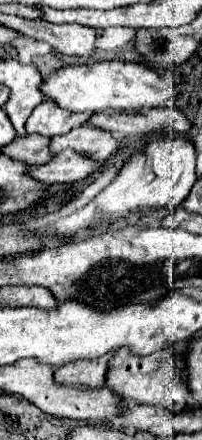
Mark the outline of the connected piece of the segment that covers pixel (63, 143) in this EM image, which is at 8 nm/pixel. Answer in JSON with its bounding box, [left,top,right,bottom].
[50,124,122,160]

